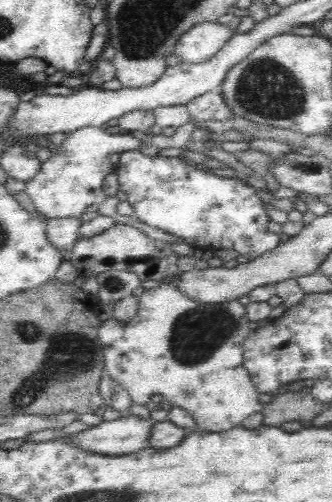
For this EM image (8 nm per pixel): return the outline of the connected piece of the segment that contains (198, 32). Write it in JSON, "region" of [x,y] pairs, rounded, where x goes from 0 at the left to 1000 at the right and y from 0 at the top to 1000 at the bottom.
{"region":[[[654,42],[608,44],[581,50],[533,78],[521,106],[548,125],[611,127],[642,116],[705,68]]]}

